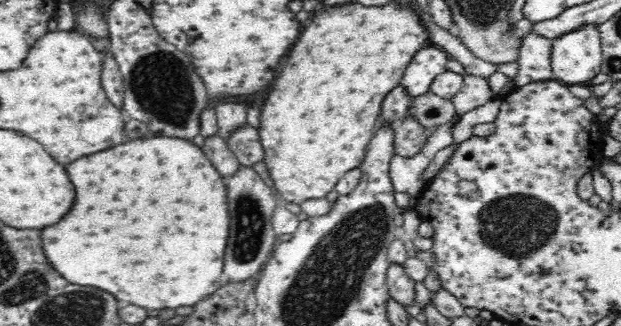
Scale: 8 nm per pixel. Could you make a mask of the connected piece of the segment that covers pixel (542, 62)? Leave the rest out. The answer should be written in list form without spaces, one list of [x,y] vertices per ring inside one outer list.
[[[533,32],[521,35],[515,61],[518,72],[513,77],[513,87],[521,87],[530,81],[553,79],[550,61],[549,39]]]

